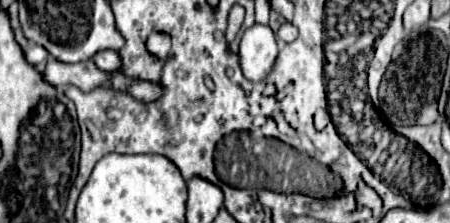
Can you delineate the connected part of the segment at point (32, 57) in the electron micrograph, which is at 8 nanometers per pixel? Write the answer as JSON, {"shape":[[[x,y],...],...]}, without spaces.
{"shape":[[[31,44],[25,50],[25,56],[27,56],[27,62],[29,64],[39,64],[39,62],[43,62],[43,60],[49,58],[49,52],[43,46],[39,46],[39,44]]]}

